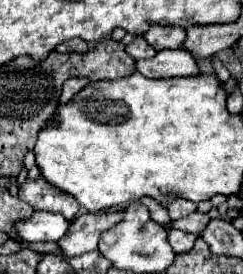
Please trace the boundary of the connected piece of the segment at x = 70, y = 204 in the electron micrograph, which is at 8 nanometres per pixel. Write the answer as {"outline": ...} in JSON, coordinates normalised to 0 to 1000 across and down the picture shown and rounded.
{"outline":[[[181,646],[156,653],[107,653],[82,675],[74,719],[107,741],[123,741],[148,770],[214,770],[214,777],[247,777],[272,799],[305,799],[329,748],[321,734],[263,704],[255,690],[206,675]]]}

